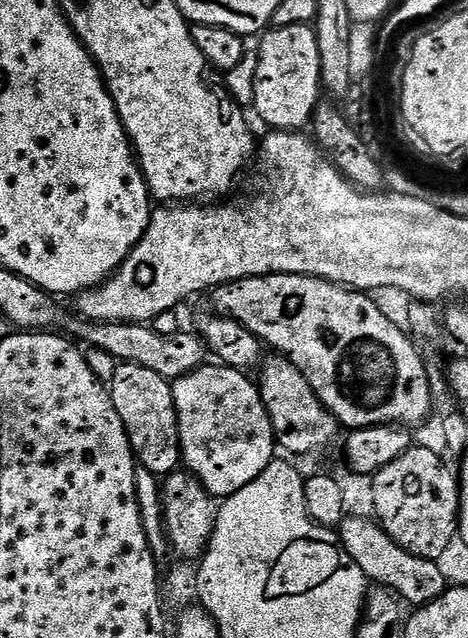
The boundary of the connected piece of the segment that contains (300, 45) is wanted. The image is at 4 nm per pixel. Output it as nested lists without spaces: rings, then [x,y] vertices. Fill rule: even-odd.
[[[312,24],[273,27],[259,37],[258,74],[251,107],[272,130],[300,130],[311,121],[322,98],[318,38]]]

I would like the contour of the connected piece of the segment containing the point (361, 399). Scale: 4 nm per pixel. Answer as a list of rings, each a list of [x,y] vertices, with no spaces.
[[[251,276],[249,280],[236,280],[233,284],[222,284],[211,293],[212,300],[216,303],[215,311],[227,314],[237,320],[243,328],[249,328],[254,335],[261,340],[269,349],[275,350],[279,355],[287,356],[288,361],[310,382],[314,394],[328,409],[337,425],[345,429],[373,428],[376,424],[395,424],[397,426],[413,426],[420,424],[433,411],[431,402],[430,386],[427,384],[427,372],[424,369],[424,356],[419,347],[414,343],[411,335],[403,327],[401,329],[378,305],[372,301],[371,295],[359,290],[344,287],[342,284],[331,284],[329,280],[320,280],[317,276]]]

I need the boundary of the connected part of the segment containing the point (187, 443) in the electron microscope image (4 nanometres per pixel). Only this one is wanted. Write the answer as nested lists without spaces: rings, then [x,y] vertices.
[[[212,362],[180,376],[172,384],[174,406],[178,414],[180,427],[180,455],[187,471],[214,498],[233,496],[242,486],[250,486],[266,466],[270,466],[278,452],[276,436],[272,432],[272,423],[266,414],[266,406],[260,397],[260,389],[247,380],[239,368],[229,368],[219,362]]]

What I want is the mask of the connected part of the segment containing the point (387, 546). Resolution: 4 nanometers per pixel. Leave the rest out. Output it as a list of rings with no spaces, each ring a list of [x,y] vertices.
[[[345,515],[339,526],[338,535],[341,546],[358,562],[362,574],[373,585],[390,588],[405,605],[419,606],[429,604],[449,587],[449,582],[442,576],[435,560],[427,560],[406,551],[386,529],[381,528],[375,519]]]

